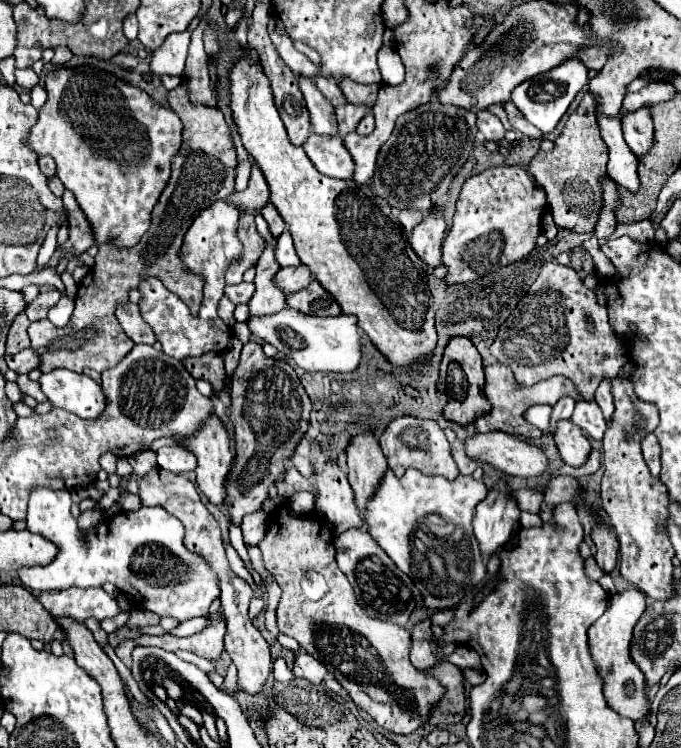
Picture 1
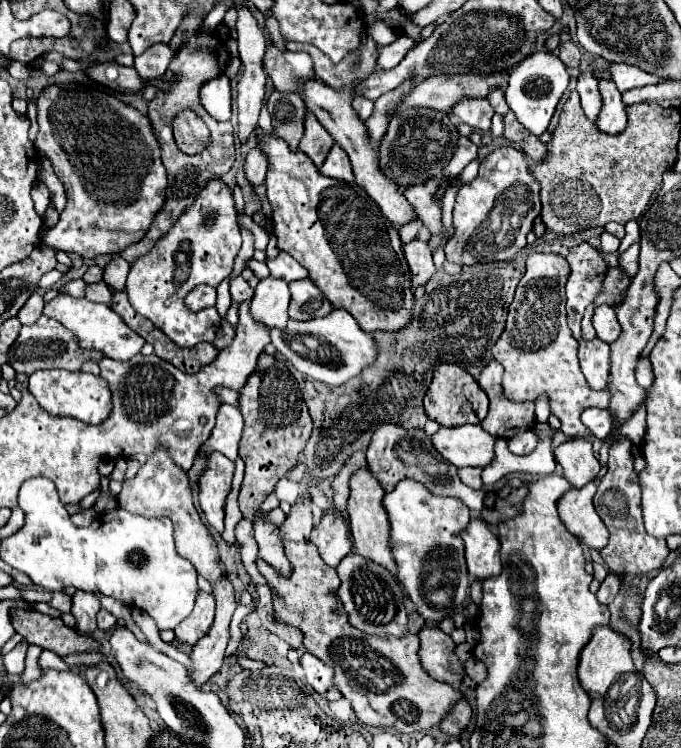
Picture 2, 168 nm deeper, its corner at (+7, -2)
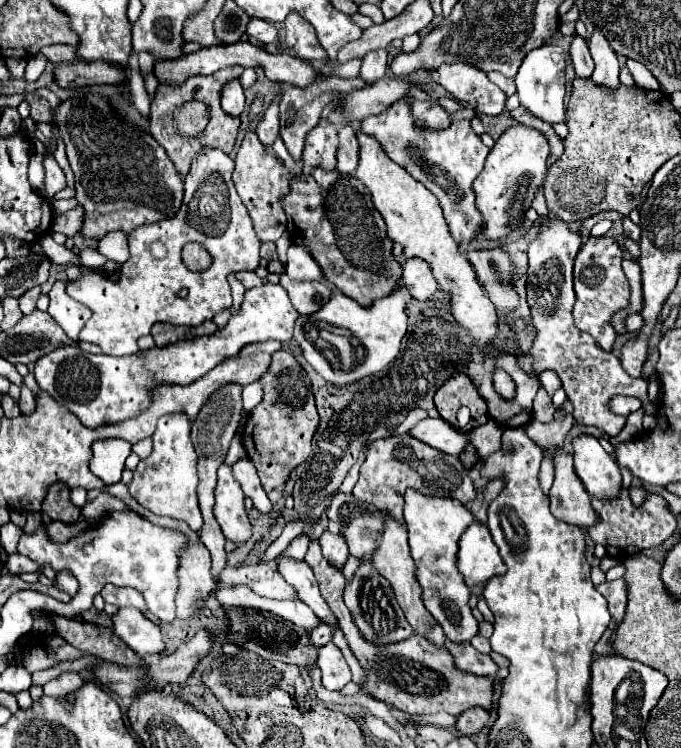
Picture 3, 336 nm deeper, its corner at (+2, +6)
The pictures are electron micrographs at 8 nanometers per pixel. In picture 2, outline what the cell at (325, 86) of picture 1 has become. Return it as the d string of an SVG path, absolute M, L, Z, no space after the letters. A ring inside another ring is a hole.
M269 44L263 64L279 92L299 94L299 90L303 90L303 82L307 82L307 78L315 78L313 62L305 52L281 52Z

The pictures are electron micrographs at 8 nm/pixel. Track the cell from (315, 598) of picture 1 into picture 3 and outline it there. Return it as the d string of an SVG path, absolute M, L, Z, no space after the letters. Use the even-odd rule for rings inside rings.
M318 540L310 542L310 548L308 548L304 560L314 570L322 598L328 602L330 610L340 620L340 628L348 640L352 654L366 668L366 672L370 672L368 682L364 686L364 690L368 694L380 698L384 704L388 704L392 708L404 710L408 714L420 714L420 716L428 716L428 714L436 714L436 712L448 712L448 714L460 716L464 710L474 708L474 706L480 706L484 710L492 708L494 678L468 674L468 672L456 668L452 654L444 646L438 648L438 646L426 642L426 638L422 638L418 634L412 634L412 638L406 638L404 642L396 642L396 644L388 644L388 646L374 646L374 644L366 642L360 636L358 628L354 626L350 612L342 600L346 580L344 580L342 572L336 570L334 566L330 566L328 560L322 556Z

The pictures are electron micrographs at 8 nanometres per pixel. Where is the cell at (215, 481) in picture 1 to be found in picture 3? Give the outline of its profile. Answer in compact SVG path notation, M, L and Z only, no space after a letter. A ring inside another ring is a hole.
M226 464L218 468L214 514L226 540L234 544L248 542L248 538L252 536L252 524L244 508L244 492L232 476L232 466Z

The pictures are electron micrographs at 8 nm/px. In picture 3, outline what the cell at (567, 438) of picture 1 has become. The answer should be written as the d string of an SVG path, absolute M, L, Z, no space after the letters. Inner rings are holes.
M578 436L574 446L574 470L582 480L586 492L594 498L618 498L622 488L622 474L614 458L600 446L594 436Z

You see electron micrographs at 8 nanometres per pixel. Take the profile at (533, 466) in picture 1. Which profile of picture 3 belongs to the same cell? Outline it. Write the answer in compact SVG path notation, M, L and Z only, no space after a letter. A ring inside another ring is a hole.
M424 418L414 428L410 428L408 434L412 434L412 438L426 442L428 446L432 446L436 450L444 450L444 454L452 454L452 456L460 456L464 446L470 442L468 434L462 434L460 430L452 428L442 418L436 418L436 420Z

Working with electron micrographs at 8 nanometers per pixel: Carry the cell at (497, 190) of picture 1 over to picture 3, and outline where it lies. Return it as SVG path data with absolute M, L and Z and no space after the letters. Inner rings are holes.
M516 124L508 128L494 144L492 152L486 158L484 170L474 180L476 206L486 220L484 236L490 240L506 238L518 224L524 220L524 212L530 208L536 188L544 182L546 176L546 158L548 158L548 140L544 132Z

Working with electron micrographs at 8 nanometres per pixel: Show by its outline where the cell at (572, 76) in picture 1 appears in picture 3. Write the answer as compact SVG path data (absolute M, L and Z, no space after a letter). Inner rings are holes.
M548 44L548 46L540 46L540 48L528 52L528 56L524 58L524 62L516 74L520 104L550 124L566 122L566 108L562 104L562 100L564 100L564 66L566 66L564 50Z

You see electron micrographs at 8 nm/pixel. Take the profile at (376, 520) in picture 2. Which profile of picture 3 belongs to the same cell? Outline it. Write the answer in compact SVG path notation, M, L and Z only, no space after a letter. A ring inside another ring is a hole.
M390 516L386 520L386 528L384 528L380 540L378 540L378 548L376 548L374 556L372 556L372 564L390 582L392 592L394 592L394 596L396 596L396 600L398 600L398 604L400 604L406 620L408 620L408 624L412 626L414 634L424 636L428 642L432 642L436 646L444 646L446 636L440 630L440 624L432 618L432 614L428 614L428 610L424 608L424 602L422 602L422 586L416 582L416 564L414 564L414 560L410 556L408 532L406 532L406 528L402 524L398 524Z

